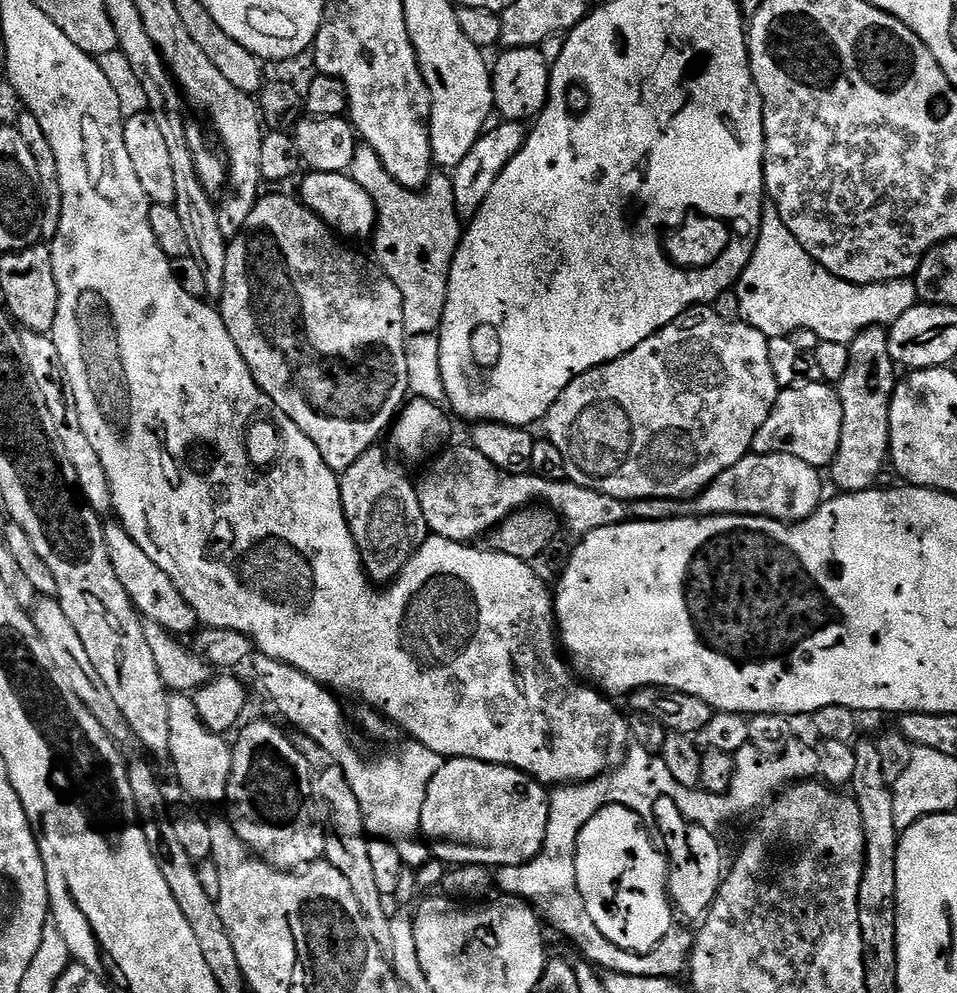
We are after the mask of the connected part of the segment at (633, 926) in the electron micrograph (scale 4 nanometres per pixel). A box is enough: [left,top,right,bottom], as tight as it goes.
[572,801,674,960]

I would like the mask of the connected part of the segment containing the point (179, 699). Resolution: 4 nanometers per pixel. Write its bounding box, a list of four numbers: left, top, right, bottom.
[168,694,232,805]

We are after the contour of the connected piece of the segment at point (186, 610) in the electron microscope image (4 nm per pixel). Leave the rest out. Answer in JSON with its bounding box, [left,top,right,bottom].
[104,522,199,636]

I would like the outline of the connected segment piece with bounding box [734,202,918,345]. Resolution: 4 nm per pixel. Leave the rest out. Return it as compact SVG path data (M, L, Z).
M765 203L754 254L742 270L734 291L740 303L740 320L769 338L789 336L794 330L814 330L820 341L849 345L863 328L889 326L918 303L915 279L889 284L851 284L814 262L786 230L782 214Z

